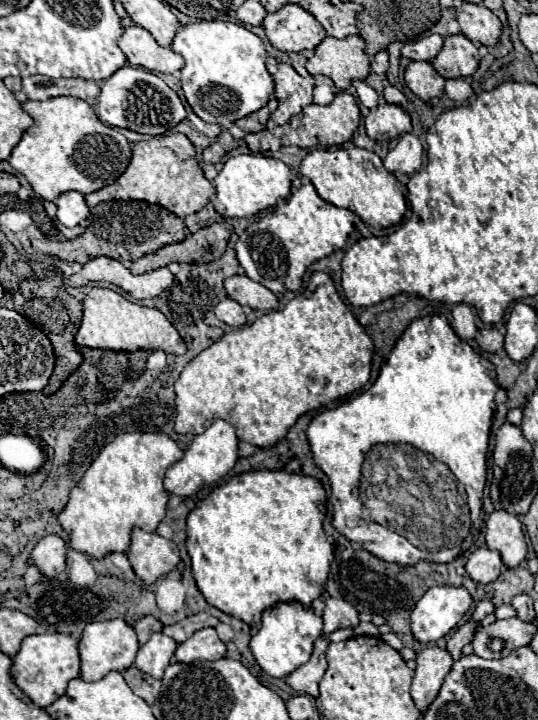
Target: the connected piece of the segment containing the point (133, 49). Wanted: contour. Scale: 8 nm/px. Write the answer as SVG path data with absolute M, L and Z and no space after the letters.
M136 24L124 28L118 46L132 66L142 66L162 74L174 74L184 66L184 58L180 54L176 54L172 48L160 46L148 30Z

